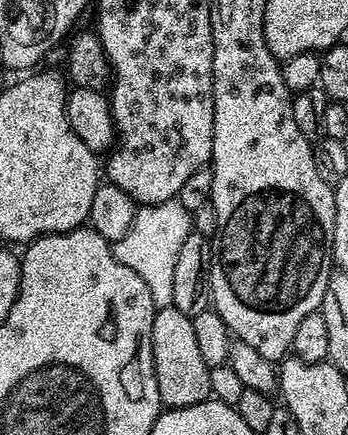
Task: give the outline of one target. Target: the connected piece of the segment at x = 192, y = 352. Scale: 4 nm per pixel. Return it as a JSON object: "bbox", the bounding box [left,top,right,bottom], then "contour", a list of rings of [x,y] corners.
{"bbox":[152,306,211,410],"contour":[[[175,306],[155,309],[152,320],[152,356],[156,388],[160,392],[163,407],[183,410],[192,404],[200,404],[211,397],[210,367],[204,364],[196,341],[194,319],[184,316]]]}

